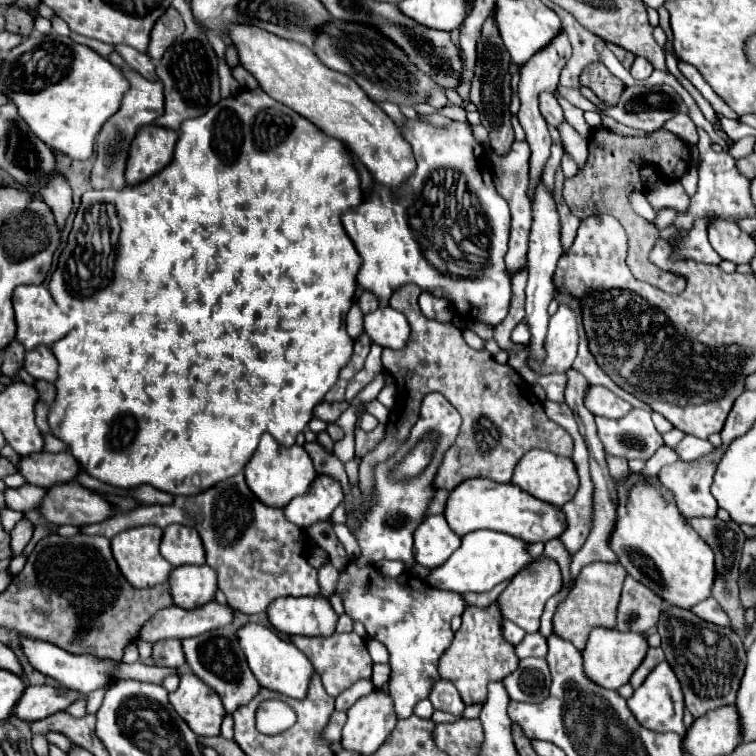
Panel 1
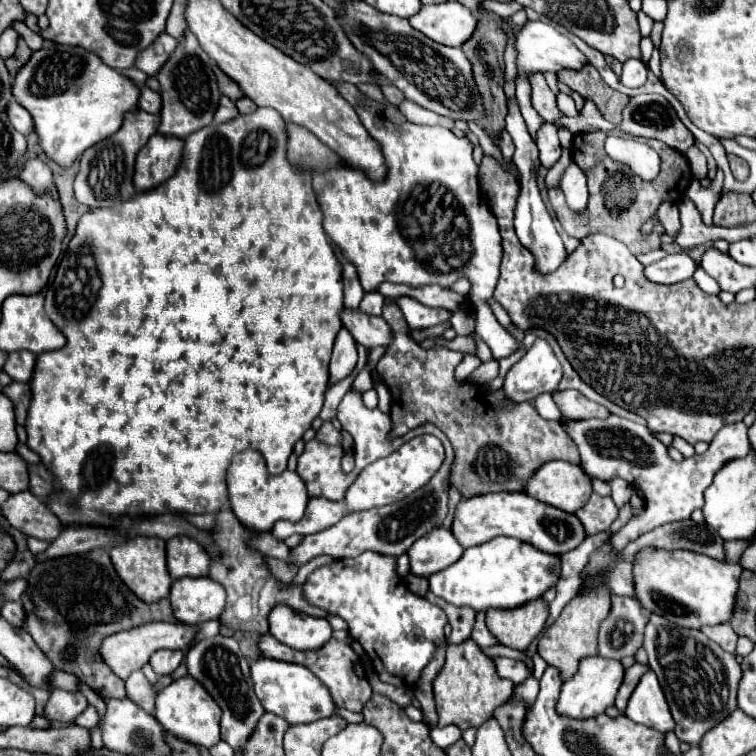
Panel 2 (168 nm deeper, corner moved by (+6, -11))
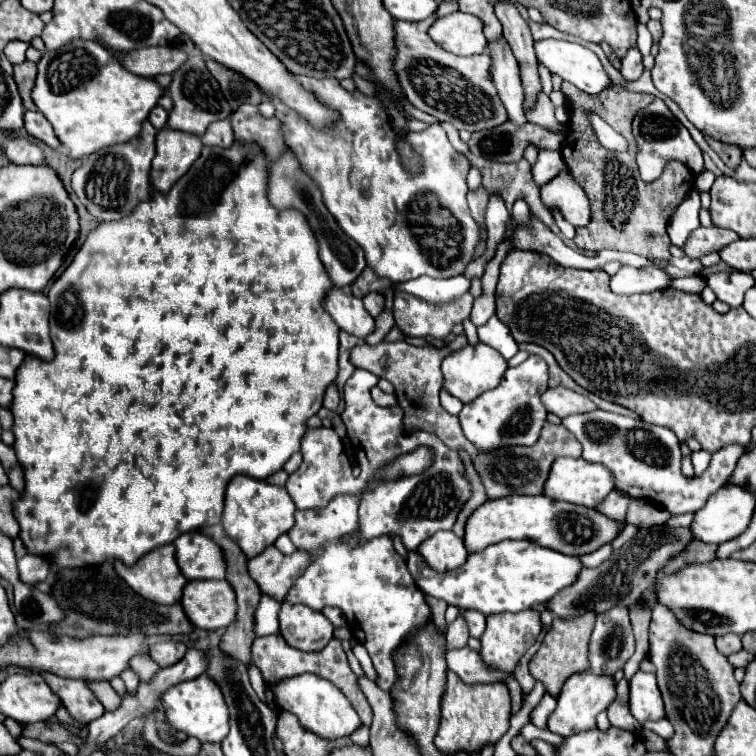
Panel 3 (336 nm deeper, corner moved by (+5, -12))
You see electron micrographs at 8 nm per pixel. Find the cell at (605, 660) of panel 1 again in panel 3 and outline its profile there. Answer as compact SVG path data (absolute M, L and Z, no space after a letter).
M591 672L573 674L565 684L561 694L557 696L557 708L547 718L547 728L563 738L595 728L595 718L599 712L607 710L607 706L615 700L615 682L611 676L593 676Z

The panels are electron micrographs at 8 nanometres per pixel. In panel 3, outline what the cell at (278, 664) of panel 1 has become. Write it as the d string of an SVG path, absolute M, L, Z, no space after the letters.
M301 674L295 678L287 678L283 684L279 682L277 686L267 688L267 704L273 710L283 708L287 712L293 712L307 730L315 732L317 736L325 740L351 736L357 728L361 728L361 720L357 712L353 710L351 702L345 698L345 694L341 694L329 680L317 678L313 674Z

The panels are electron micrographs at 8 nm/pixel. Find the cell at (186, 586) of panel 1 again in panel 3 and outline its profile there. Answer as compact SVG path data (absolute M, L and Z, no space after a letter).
M191 580L181 598L187 618L203 630L227 628L237 614L237 600L227 580Z

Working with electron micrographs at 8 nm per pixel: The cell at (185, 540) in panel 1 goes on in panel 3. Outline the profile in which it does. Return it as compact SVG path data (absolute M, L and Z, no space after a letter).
M189 532L179 536L173 544L177 564L187 580L225 578L225 558L221 556L221 548L217 548L213 538L205 536L203 532Z

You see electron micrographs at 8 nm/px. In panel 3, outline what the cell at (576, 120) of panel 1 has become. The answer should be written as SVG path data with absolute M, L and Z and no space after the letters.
M543 92L539 94L535 108L527 114L527 122L537 124L537 126L543 126L543 128L547 128L547 130L551 130L551 132L557 132L557 130L561 130L561 126L563 126L561 122L557 122L557 118L555 118L555 114L553 114L553 104L551 104L549 96L543 94Z

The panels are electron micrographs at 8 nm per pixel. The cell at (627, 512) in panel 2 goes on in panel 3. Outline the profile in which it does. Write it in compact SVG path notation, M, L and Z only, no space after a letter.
M625 524L625 528L621 531L621 534L615 538L612 542L612 546L614 550L617 550L623 546L626 542L631 540L633 536L638 532L638 529L635 526L630 524Z

